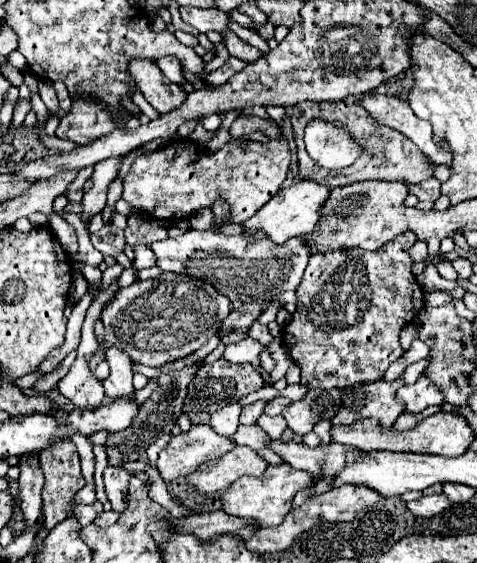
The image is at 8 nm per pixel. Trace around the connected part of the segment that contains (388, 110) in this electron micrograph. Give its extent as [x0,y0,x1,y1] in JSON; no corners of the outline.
[357,93,451,165]

